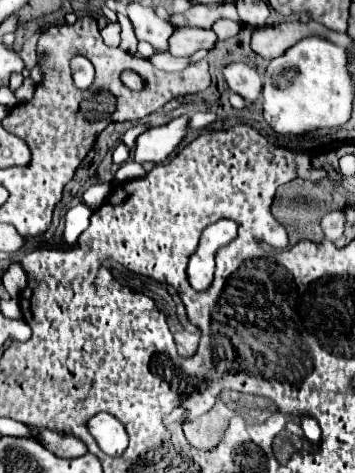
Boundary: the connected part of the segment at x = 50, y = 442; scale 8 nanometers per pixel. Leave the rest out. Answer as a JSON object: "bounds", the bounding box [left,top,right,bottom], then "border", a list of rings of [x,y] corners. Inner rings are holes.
{"bounds":[29,427,87,457],"border":[[[31,427],[29,431],[35,437],[39,437],[43,441],[43,445],[47,449],[51,449],[53,453],[57,453],[59,457],[79,457],[79,455],[85,455],[87,453],[87,445],[83,445],[83,441],[79,437],[59,435],[57,431],[39,429],[39,427]]]}

